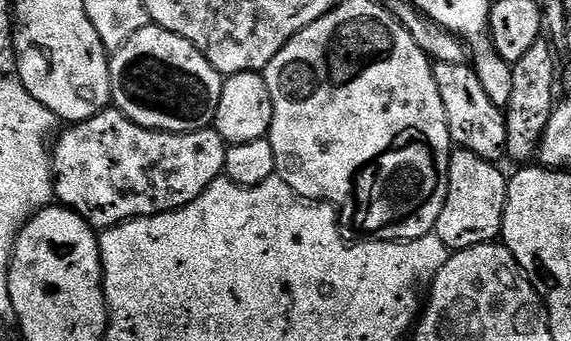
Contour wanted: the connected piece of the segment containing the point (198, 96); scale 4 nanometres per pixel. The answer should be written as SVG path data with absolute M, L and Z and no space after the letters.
M152 25L135 33L109 61L111 103L131 121L152 131L186 135L214 126L223 76L183 37Z

